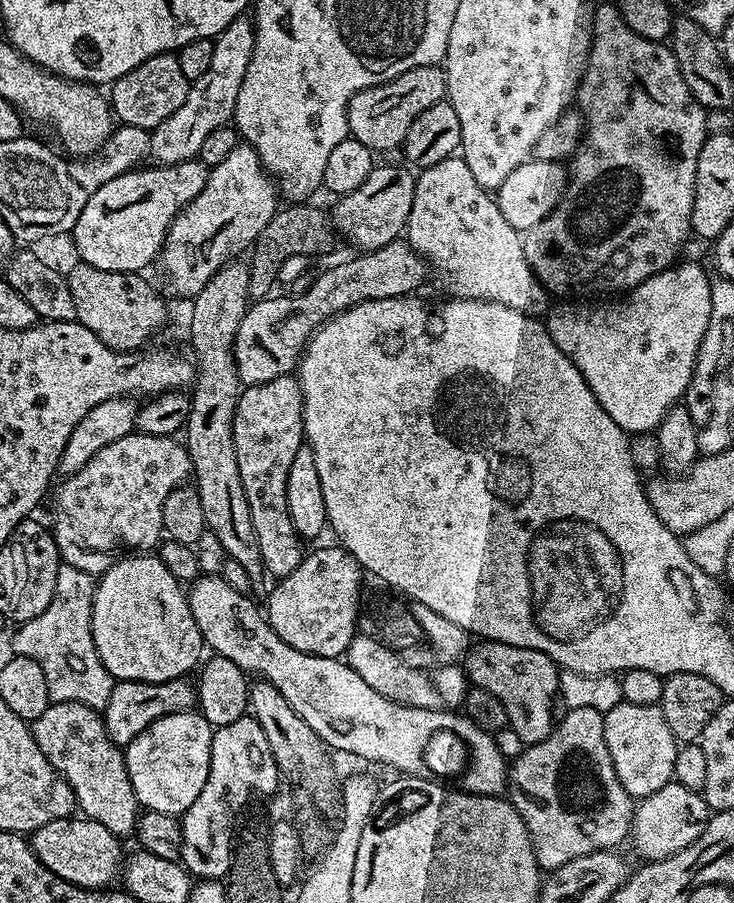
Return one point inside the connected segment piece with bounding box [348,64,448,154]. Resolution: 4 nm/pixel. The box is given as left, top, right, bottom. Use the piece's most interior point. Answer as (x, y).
(378, 117)

